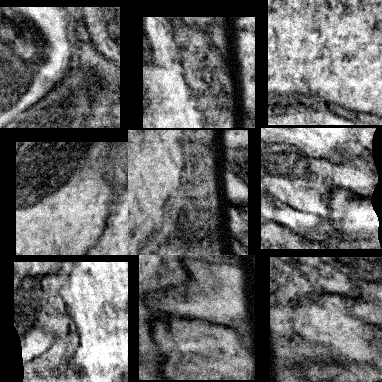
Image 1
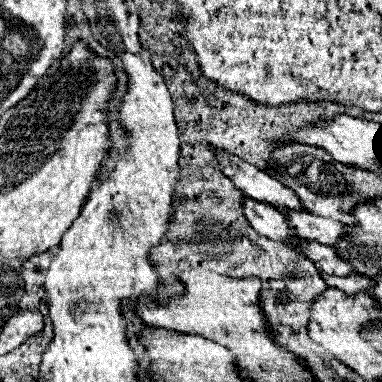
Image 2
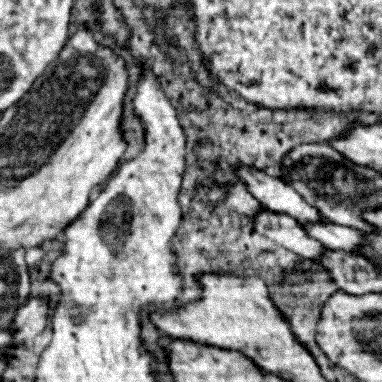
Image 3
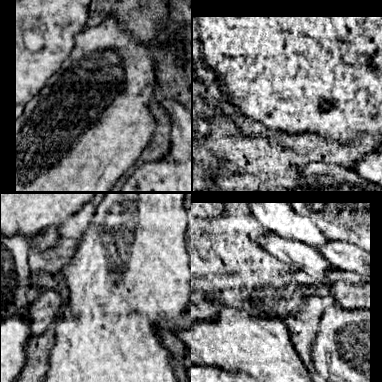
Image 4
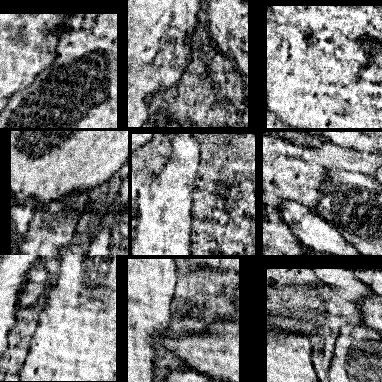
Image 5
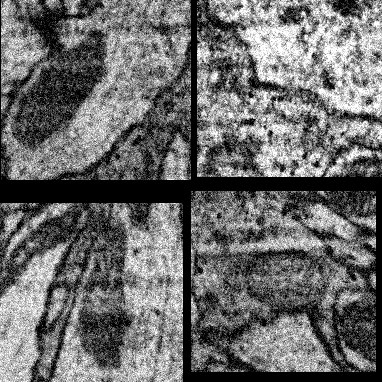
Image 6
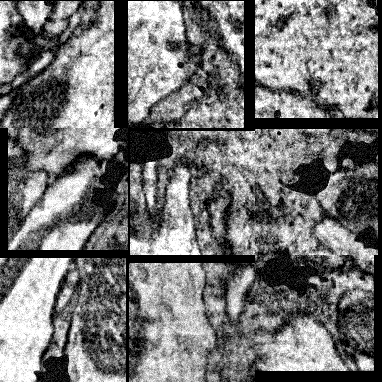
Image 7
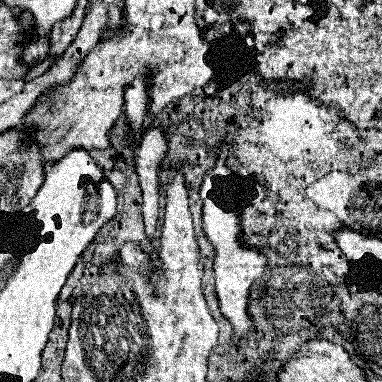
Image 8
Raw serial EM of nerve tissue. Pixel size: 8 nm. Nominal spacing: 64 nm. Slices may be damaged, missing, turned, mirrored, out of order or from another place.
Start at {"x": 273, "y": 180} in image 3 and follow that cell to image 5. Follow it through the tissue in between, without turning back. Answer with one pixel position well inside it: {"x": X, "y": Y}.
{"x": 314, "y": 232}

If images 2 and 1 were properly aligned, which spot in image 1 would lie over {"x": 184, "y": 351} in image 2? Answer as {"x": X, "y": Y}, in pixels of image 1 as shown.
{"x": 221, "y": 344}

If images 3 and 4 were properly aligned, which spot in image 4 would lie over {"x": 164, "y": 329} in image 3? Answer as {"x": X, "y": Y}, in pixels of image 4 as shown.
{"x": 165, "y": 332}

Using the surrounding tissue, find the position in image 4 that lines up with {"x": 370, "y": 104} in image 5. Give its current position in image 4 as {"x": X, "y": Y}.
{"x": 350, "y": 101}

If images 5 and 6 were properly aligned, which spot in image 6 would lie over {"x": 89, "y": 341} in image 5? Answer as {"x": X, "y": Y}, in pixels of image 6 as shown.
{"x": 107, "y": 362}

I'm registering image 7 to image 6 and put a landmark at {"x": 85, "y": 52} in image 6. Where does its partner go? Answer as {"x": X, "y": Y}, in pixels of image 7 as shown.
{"x": 71, "y": 65}

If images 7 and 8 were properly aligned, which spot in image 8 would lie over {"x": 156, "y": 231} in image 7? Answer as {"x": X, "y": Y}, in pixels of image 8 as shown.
{"x": 154, "y": 228}

